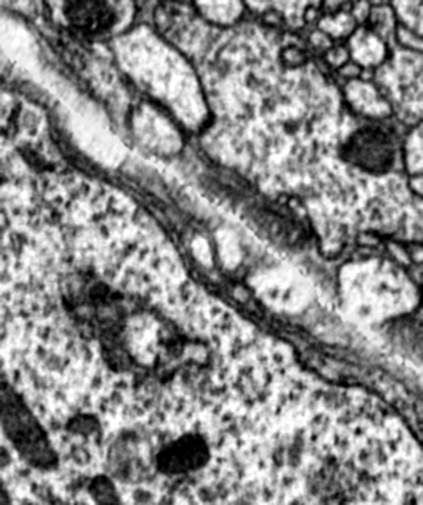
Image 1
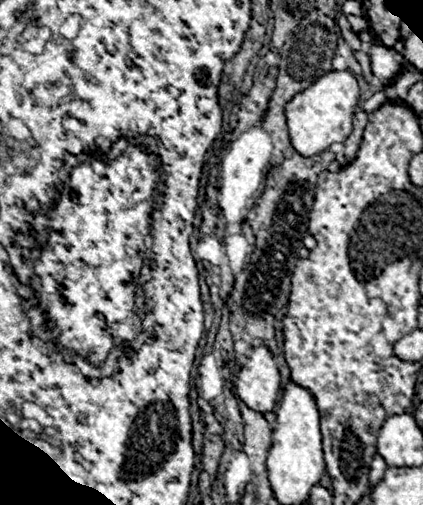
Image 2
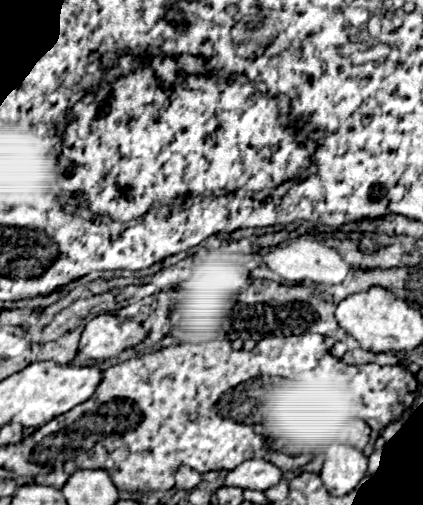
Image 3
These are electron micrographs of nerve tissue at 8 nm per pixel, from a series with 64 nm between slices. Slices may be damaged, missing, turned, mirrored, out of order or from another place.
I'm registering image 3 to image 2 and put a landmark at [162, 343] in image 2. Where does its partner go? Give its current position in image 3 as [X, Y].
[110, 232]

